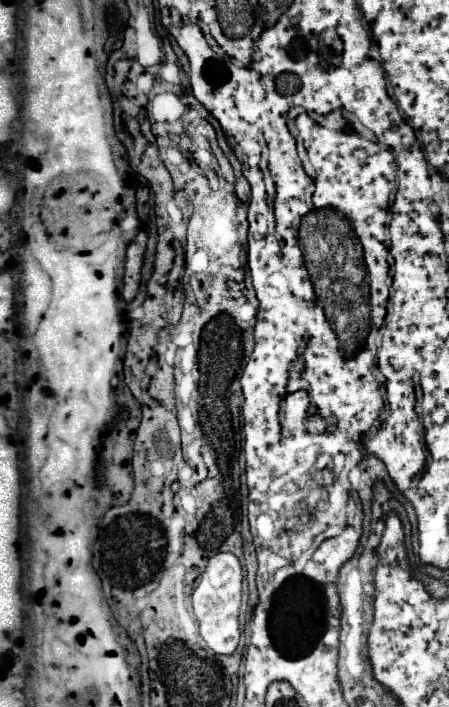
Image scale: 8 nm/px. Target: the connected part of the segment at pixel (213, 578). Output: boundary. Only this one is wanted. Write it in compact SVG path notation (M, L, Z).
M215 554L199 586L193 590L193 608L201 626L201 636L215 654L233 654L239 644L239 606L241 606L243 570L235 554Z

